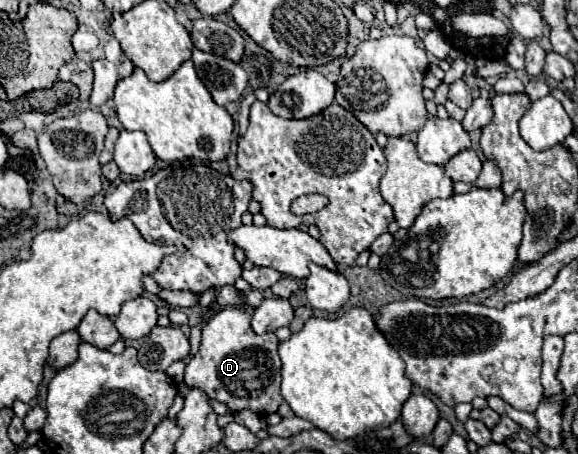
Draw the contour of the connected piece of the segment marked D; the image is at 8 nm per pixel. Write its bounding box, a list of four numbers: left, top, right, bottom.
[185,306,283,414]

